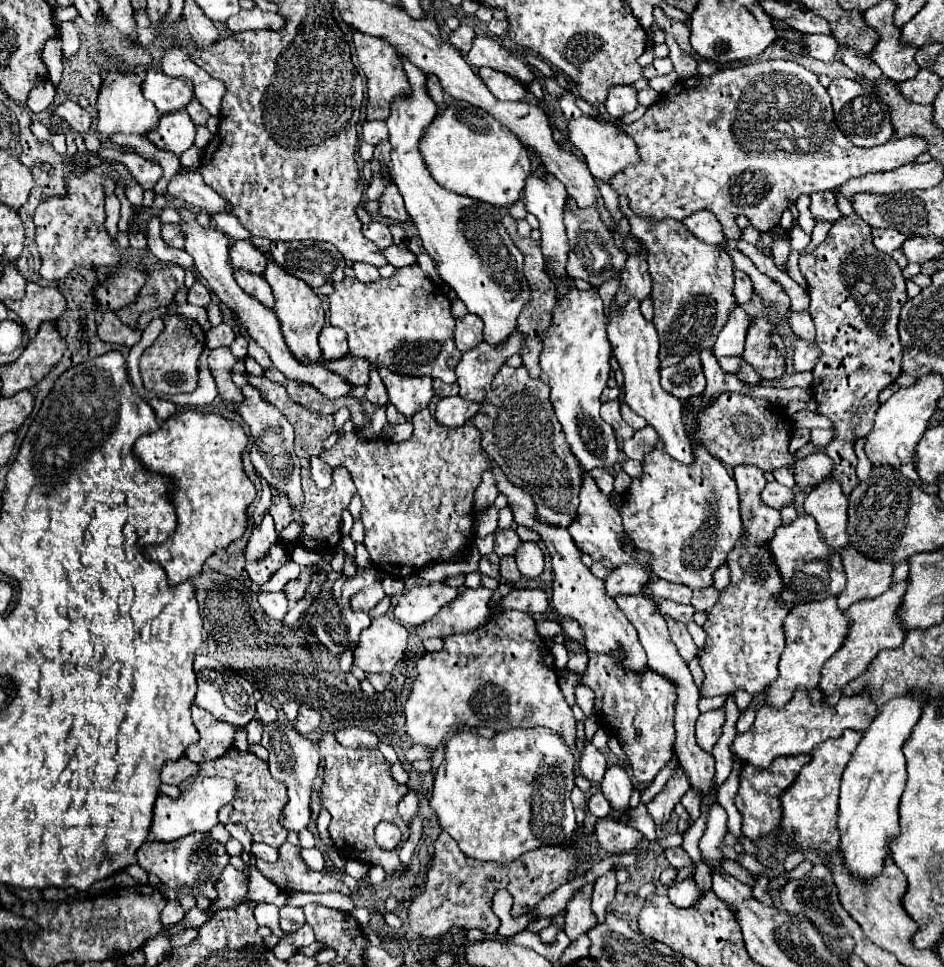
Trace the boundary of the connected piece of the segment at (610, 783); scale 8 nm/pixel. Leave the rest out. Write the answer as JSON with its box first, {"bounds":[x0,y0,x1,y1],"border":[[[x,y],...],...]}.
{"bounds":[602,765,632,813],"border":[[[620,765],[608,767],[608,771],[602,779],[602,793],[610,801],[612,811],[626,813],[630,809],[628,801],[632,795],[632,783],[630,783],[630,775],[626,773],[624,767],[620,767]]]}

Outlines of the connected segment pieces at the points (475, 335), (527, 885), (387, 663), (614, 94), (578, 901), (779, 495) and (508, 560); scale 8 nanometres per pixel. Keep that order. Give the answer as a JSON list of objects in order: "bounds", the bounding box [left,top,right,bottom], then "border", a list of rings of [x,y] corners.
[{"bounds":[454,313,484,351],"border":[[[468,313],[462,319],[458,319],[456,327],[454,327],[456,347],[460,351],[468,351],[468,349],[476,347],[482,341],[482,329],[484,329],[482,319],[474,313]]]},{"bounds":[408,831,584,939],"border":[[[442,831],[438,841],[436,841],[436,853],[434,853],[434,865],[428,871],[426,883],[422,887],[422,891],[412,897],[410,907],[408,907],[408,925],[410,929],[418,935],[418,937],[426,937],[426,939],[436,939],[446,935],[452,927],[460,927],[460,929],[482,929],[484,933],[496,933],[496,929],[500,927],[500,919],[494,915],[492,905],[490,905],[490,897],[494,897],[496,891],[506,889],[510,891],[510,895],[514,897],[514,905],[510,915],[512,917],[520,917],[520,915],[528,915],[544,897],[548,897],[552,891],[556,891],[560,885],[564,885],[574,873],[580,871],[584,853],[578,849],[576,843],[572,841],[564,841],[558,845],[548,845],[542,849],[532,849],[530,853],[524,853],[522,857],[518,857],[512,863],[486,863],[486,861],[476,861],[466,857],[460,849],[458,843],[446,833]]]},{"bounds":[354,615,408,673],"border":[[[382,615],[360,633],[354,665],[366,673],[392,673],[406,651],[408,631],[390,615]]]},{"bounds":[604,85,638,119],"border":[[[614,85],[608,91],[608,99],[604,103],[606,113],[612,119],[620,119],[628,113],[632,113],[638,105],[638,91],[634,89],[634,85]]]},{"bounds":[564,885,598,941],"border":[[[586,885],[568,903],[564,931],[570,937],[570,941],[576,941],[580,935],[586,935],[590,929],[594,929],[594,925],[598,925],[592,909],[590,909],[590,897],[592,897],[592,885]]]},{"bounds":[760,481,792,509],"border":[[[770,481],[770,483],[764,487],[764,491],[760,493],[760,497],[762,497],[762,501],[764,501],[766,505],[770,505],[770,507],[774,507],[774,509],[782,509],[784,505],[792,503],[792,489],[784,487],[784,485],[778,483],[778,481]]]},{"bounds":[500,557,520,585],"border":[[[504,557],[500,561],[500,583],[504,583],[504,585],[520,583],[520,573],[518,573],[514,557]]]}]

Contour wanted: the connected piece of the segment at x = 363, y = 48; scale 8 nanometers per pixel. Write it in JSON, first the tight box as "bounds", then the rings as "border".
{"bounds":[354,29,410,119],"border":[[[354,29],[354,45],[358,53],[358,63],[366,75],[368,81],[368,103],[366,103],[366,119],[386,119],[390,115],[390,103],[394,97],[404,95],[410,91],[410,85],[406,81],[402,63],[398,53],[386,45],[386,41],[378,41],[378,37],[370,37],[368,33],[358,33]]]}

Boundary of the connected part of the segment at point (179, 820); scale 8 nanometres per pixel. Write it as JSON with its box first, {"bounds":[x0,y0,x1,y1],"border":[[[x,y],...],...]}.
{"bounds":[148,777,236,841],"border":[[[197,777],[190,791],[182,793],[176,799],[160,793],[156,799],[156,805],[154,805],[154,817],[152,817],[148,841],[176,841],[180,837],[194,833],[194,831],[210,833],[212,827],[220,823],[218,811],[224,803],[232,801],[234,789],[236,789],[234,781],[227,778]]]}

